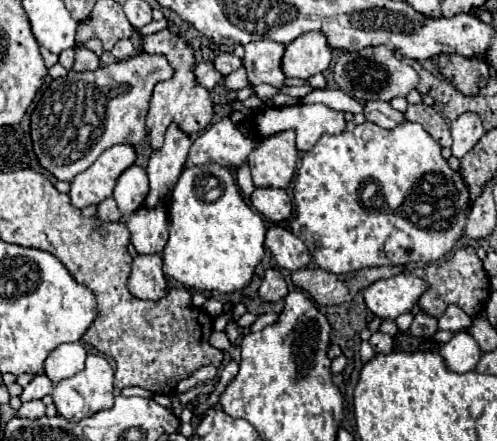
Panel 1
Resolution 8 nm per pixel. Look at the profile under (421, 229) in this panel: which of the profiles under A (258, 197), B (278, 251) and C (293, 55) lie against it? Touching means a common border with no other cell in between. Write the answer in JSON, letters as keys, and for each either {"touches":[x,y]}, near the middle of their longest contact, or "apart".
{"A":{"touches":[292,204]},"B":{"touches":[303,243]},"C":"apart"}

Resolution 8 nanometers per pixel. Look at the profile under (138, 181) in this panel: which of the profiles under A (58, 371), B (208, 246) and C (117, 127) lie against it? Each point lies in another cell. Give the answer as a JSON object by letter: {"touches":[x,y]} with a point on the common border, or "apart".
{"A":"apart","B":"apart","C":"apart"}

